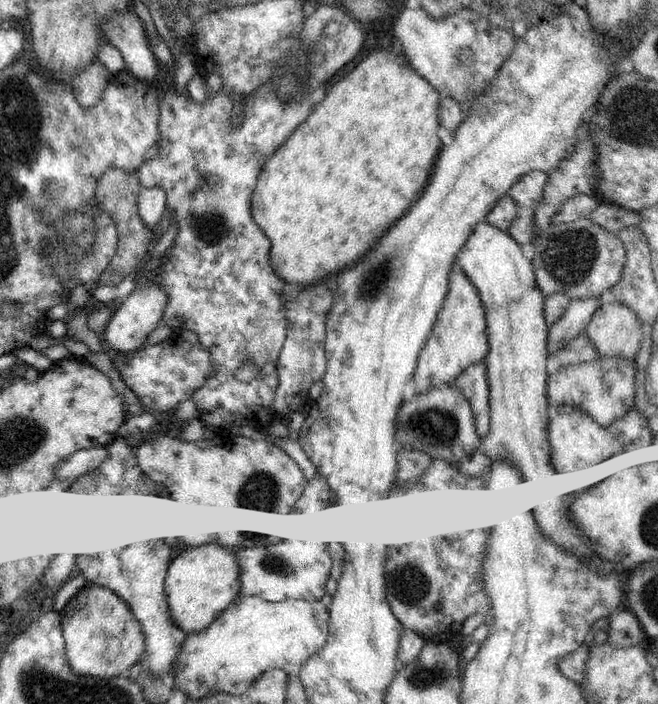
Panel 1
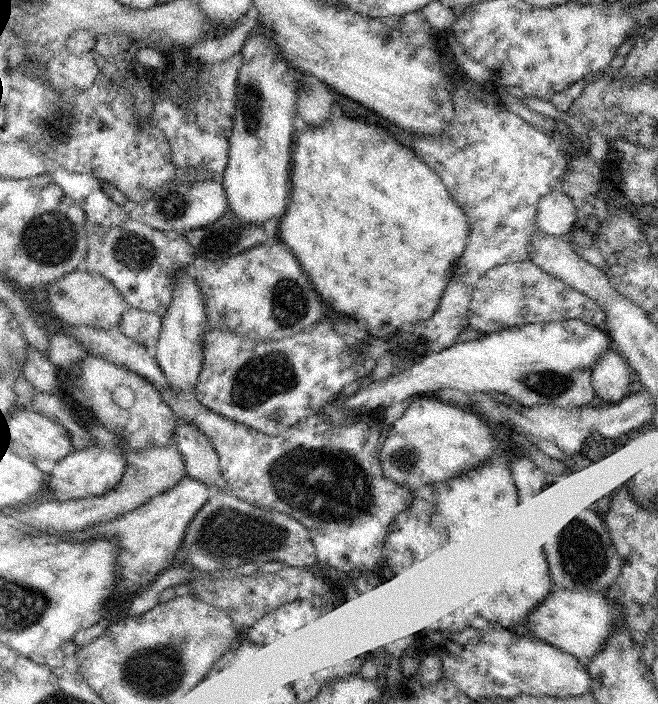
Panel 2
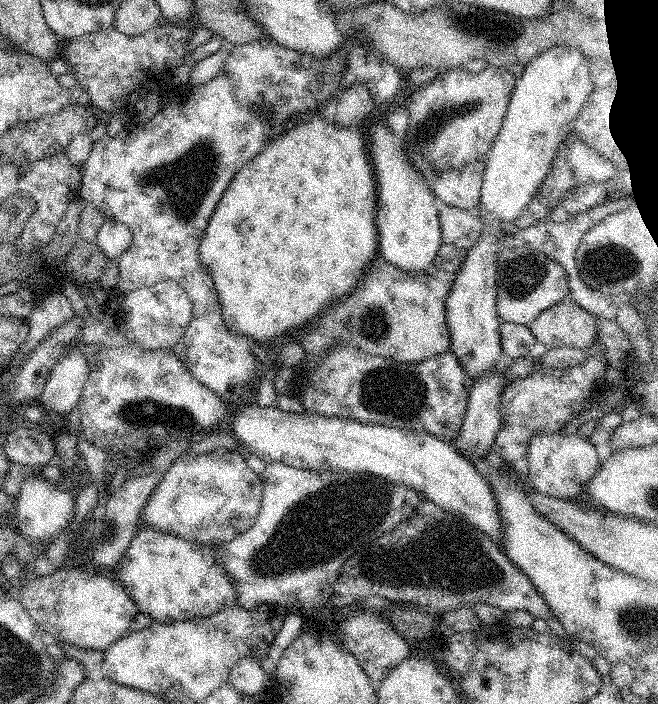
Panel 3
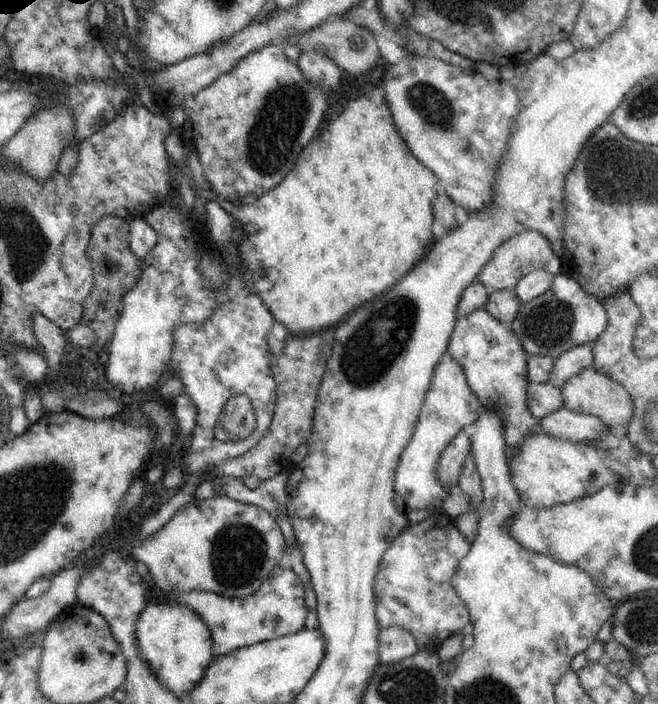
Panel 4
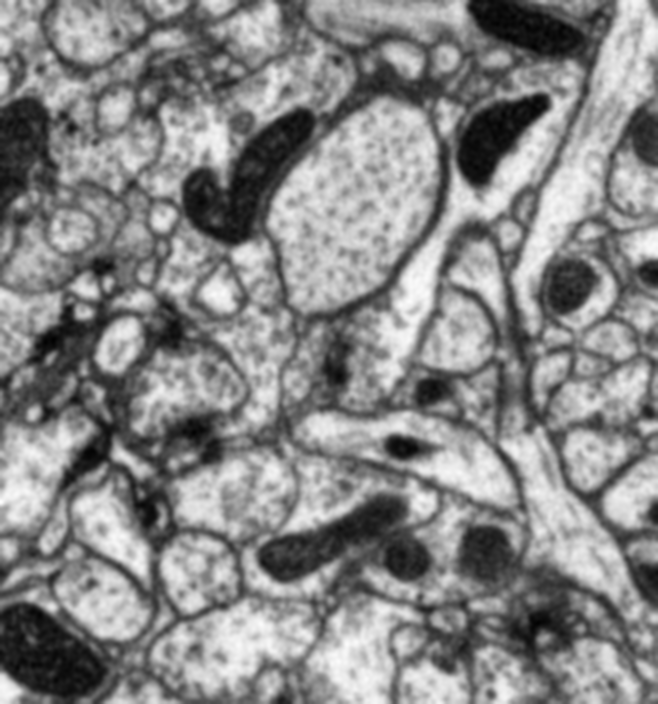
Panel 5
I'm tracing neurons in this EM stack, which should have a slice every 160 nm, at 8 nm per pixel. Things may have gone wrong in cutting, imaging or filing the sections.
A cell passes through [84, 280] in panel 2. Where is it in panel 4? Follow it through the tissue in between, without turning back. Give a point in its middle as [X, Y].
[587, 392]

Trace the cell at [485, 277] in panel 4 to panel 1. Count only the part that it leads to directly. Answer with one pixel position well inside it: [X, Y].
[525, 195]

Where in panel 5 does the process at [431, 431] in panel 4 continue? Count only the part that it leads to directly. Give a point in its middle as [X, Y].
[461, 340]

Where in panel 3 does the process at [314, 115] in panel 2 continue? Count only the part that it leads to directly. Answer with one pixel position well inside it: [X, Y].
[355, 104]

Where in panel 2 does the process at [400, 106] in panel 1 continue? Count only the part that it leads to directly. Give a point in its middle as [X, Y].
[374, 235]

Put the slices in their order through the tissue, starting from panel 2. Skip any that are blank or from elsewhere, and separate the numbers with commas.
2, 3, 5, 1, 4

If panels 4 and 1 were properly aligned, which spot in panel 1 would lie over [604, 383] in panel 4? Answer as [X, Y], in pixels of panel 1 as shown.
[624, 324]

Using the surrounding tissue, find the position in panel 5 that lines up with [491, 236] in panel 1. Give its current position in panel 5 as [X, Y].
[492, 269]

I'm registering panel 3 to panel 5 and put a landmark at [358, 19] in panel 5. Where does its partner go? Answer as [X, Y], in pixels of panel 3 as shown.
[296, 21]

